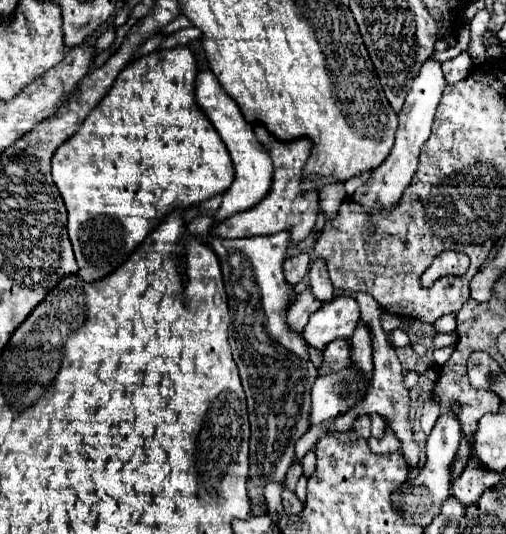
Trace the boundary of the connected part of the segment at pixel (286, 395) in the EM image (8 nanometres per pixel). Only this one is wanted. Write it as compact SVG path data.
M290 234L256 236L242 240L210 238L210 246L220 260L220 270L230 306L230 346L240 370L242 386L248 400L252 426L250 438L250 478L258 486L268 482L282 484L282 504L286 512L300 512L302 502L284 486L284 476L292 466L294 444L306 434L310 422L310 390L318 370L308 360L306 340L288 330L286 304L292 286L284 280L282 264Z

